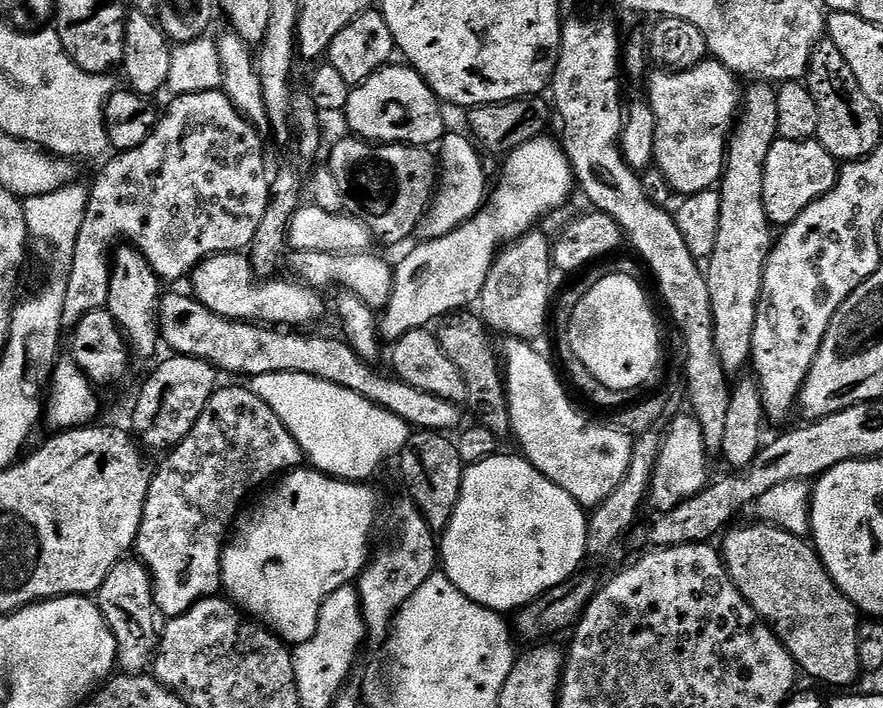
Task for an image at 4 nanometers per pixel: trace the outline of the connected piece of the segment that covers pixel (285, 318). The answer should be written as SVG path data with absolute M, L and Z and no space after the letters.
M243 251L223 252L217 256L210 256L203 260L195 270L192 271L190 283L191 291L200 303L205 304L214 314L226 317L227 320L247 320L249 322L263 322L268 326L287 326L292 330L300 330L303 324L312 324L324 316L324 300L319 291L307 287L295 279L280 280L281 278L268 278L261 282L255 270L252 268L252 261L248 259Z

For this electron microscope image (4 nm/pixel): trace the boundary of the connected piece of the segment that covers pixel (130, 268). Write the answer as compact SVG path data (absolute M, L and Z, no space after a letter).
M120 246L115 249L110 260L112 273L108 287L108 303L106 311L120 327L125 341L133 353L140 356L152 356L156 352L156 343L162 337L158 331L158 307L162 295L162 281L137 248Z

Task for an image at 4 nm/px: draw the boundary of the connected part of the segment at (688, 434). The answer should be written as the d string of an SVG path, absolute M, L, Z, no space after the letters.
M691 414L674 417L668 433L666 431L663 433L660 442L660 452L657 454L656 465L652 470L652 481L646 495L647 503L652 503L657 513L668 512L707 488L710 483L708 459L710 456L705 449L704 435L696 417Z

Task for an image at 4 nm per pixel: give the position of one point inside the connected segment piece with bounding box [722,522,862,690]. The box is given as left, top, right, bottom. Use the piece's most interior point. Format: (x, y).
(781, 576)

